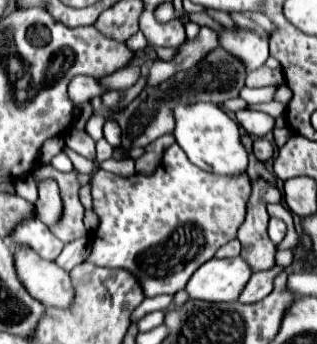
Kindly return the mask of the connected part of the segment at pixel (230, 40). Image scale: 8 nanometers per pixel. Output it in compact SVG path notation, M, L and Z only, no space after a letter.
M225 29L219 35L219 43L223 49L227 49L235 59L243 63L247 73L259 69L267 57L269 57L269 43L255 33L241 29L239 33L233 33L231 29Z

